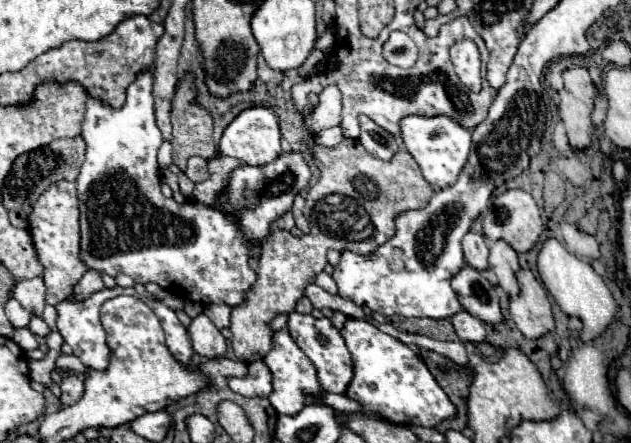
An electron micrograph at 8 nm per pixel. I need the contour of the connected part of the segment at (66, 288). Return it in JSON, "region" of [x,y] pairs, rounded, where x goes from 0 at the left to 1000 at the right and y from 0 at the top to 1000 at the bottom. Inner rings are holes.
{"region":[[[97,406],[81,418],[54,460],[48,483],[48,528],[70,600],[73,682],[89,691],[114,668],[117,646],[139,609],[127,587],[127,506],[124,506],[124,440],[119,411]]]}

